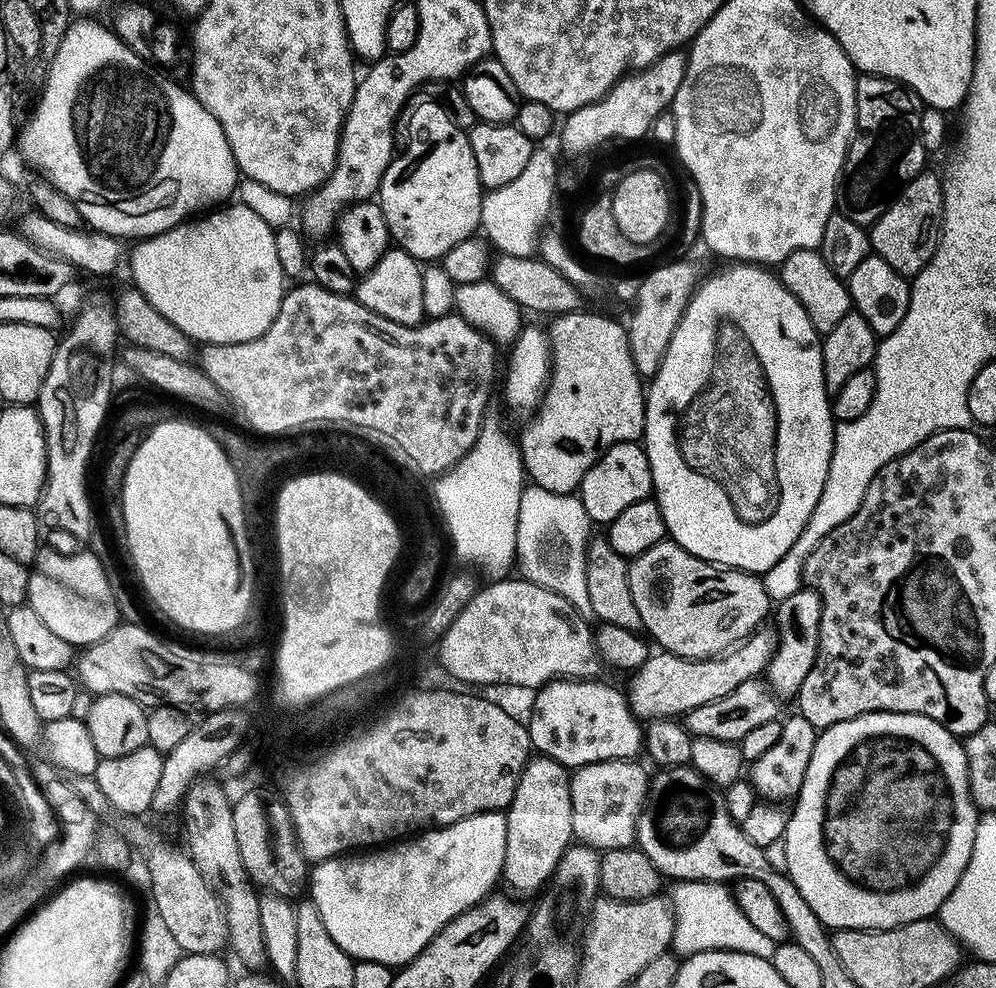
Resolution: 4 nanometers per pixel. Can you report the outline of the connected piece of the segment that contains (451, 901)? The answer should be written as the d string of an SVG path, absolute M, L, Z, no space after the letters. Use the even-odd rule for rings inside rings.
M503 811L479 812L445 828L425 830L407 842L396 842L363 854L345 854L321 860L310 872L310 902L318 914L322 914L322 926L326 926L330 938L334 938L334 942L338 942L353 961L369 960L403 966L431 942L446 922L473 908L495 889L492 887L496 880L498 884L504 871L507 825L508 818Z

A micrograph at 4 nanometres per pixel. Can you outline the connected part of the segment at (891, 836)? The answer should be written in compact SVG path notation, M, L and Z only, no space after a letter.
M871 712L870 714L862 714L858 718L850 718L846 722L838 722L834 726L823 729L816 737L814 754L810 758L810 766L806 766L806 778L800 787L800 795L795 797L794 805L795 804L796 809L791 809L788 825L784 831L788 877L794 882L794 886L798 886L802 898L806 898L806 902L810 902L810 910L814 910L814 914L818 914L820 921L832 930L842 928L897 928L906 922L914 922L919 925L921 922L935 917L937 913L939 913L940 907L946 902L946 898L950 898L950 890L954 890L954 886L958 886L958 878L962 878L962 874L970 862L970 854L974 850L974 834L976 833L978 823L978 809L970 794L970 786L968 785L968 763L966 762L963 743L961 743L957 737L953 736L950 730L946 730L938 722L934 722L930 718L919 716L918 714Z

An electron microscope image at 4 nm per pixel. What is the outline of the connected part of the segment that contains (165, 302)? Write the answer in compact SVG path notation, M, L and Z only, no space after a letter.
M241 202L231 204L217 207L207 214L201 215L199 218L189 219L183 224L177 224L168 232L141 239L137 243L140 245L133 252L131 249L130 252L130 260L132 256L132 280L136 283L133 284L135 291L142 293L146 302L150 302L154 306L154 310L158 310L158 314L162 314L162 318L170 318L170 322L174 322L174 326L178 326L178 330L185 332L189 340L199 342L201 345L250 342L250 338L258 338L271 326L274 318L280 313L280 303L286 291L286 277L282 266L278 266L278 257L274 251L274 228Z

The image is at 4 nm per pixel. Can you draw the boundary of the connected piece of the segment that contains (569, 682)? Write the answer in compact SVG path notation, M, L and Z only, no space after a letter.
M561 678L551 680L535 693L536 701L532 704L532 717L526 720L528 737L533 749L541 756L548 756L554 762L575 770L607 760L631 760L642 752L642 724L628 709L628 702L623 691L603 684L600 678Z

